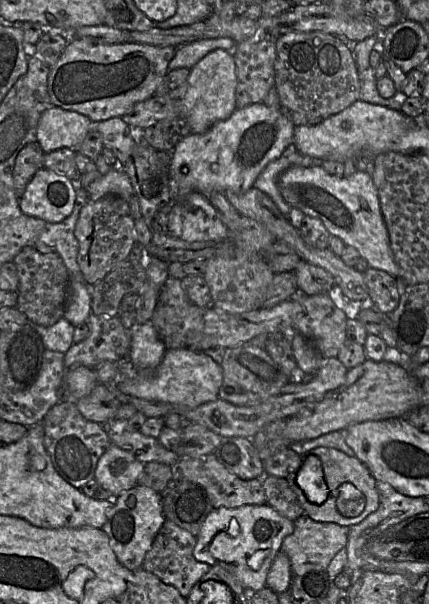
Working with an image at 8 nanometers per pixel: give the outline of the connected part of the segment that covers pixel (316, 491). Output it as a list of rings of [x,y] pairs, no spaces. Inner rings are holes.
[[[314,455],[306,457],[298,472],[297,481],[309,500],[317,504],[323,503],[328,497],[328,486],[321,460]]]

